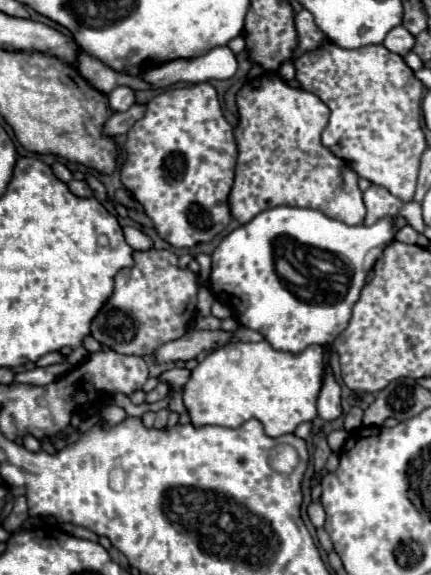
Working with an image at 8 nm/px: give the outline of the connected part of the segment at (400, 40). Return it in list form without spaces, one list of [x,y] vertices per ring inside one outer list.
[[[399,25],[391,30],[388,38],[385,38],[383,45],[390,51],[405,57],[413,47],[415,47],[415,35],[411,35],[403,25]]]

